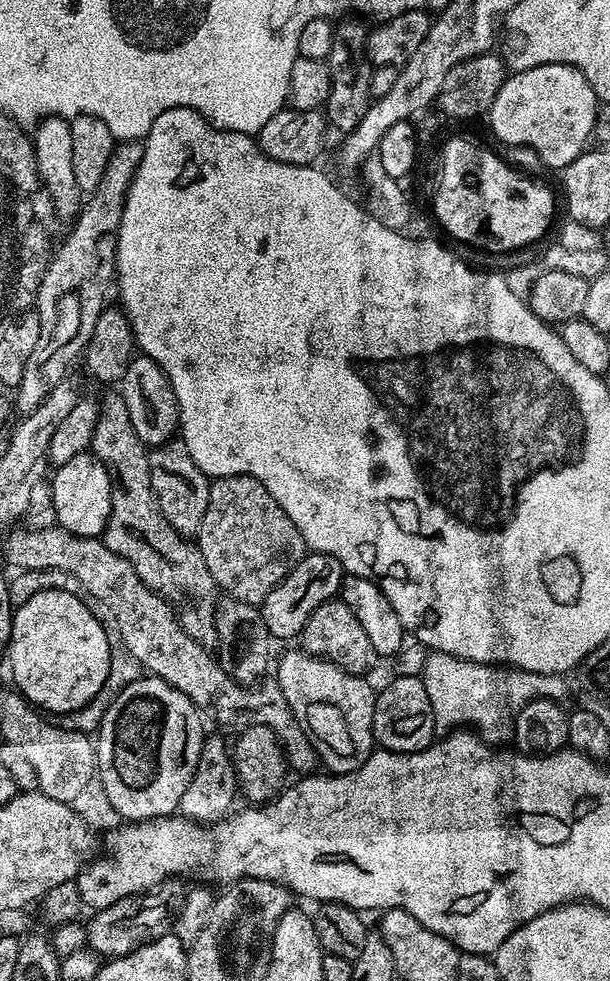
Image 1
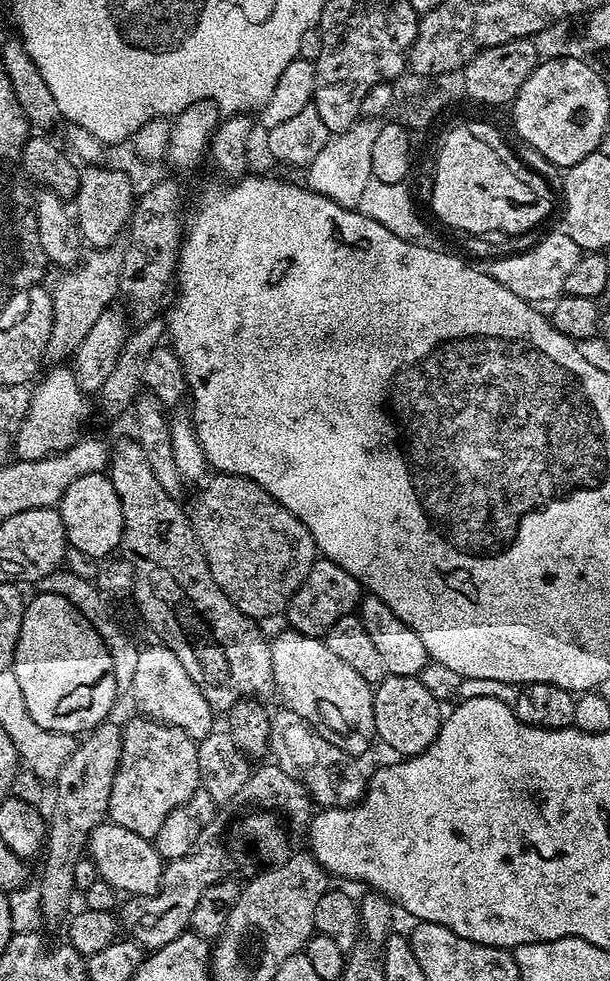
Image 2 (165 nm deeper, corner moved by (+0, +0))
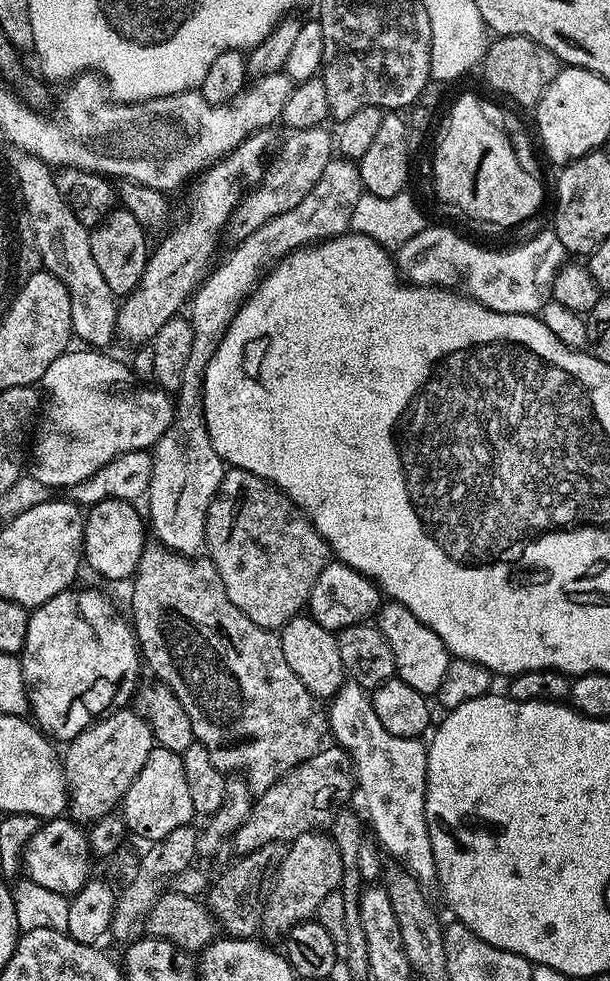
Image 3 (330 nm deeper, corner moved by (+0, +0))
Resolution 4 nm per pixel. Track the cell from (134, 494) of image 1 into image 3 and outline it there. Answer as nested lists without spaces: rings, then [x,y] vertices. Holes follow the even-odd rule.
[[[152,542],[145,547],[131,584],[132,616],[130,615],[130,620],[134,625],[136,643],[140,649],[143,663],[146,665],[147,671],[149,668],[153,672],[152,676],[157,681],[164,684],[177,696],[183,710],[186,710],[186,714],[189,715],[195,743],[208,748],[210,762],[214,762],[214,766],[218,766],[220,772],[239,774],[248,784],[250,792],[259,794],[270,790],[270,786],[277,784],[280,777],[291,772],[293,768],[297,768],[302,762],[306,762],[315,752],[320,751],[322,747],[320,739],[326,736],[326,716],[321,705],[316,697],[311,696],[306,690],[306,686],[302,686],[302,678],[298,678],[298,674],[294,674],[294,670],[290,670],[290,662],[286,662],[286,654],[282,654],[279,635],[267,628],[254,626],[254,622],[250,622],[250,618],[246,618],[246,614],[242,614],[242,610],[238,610],[238,606],[234,606],[234,602],[230,602],[230,598],[226,598],[222,578],[218,578],[218,570],[212,565],[211,560],[181,556],[178,552],[169,552],[159,543]]]

